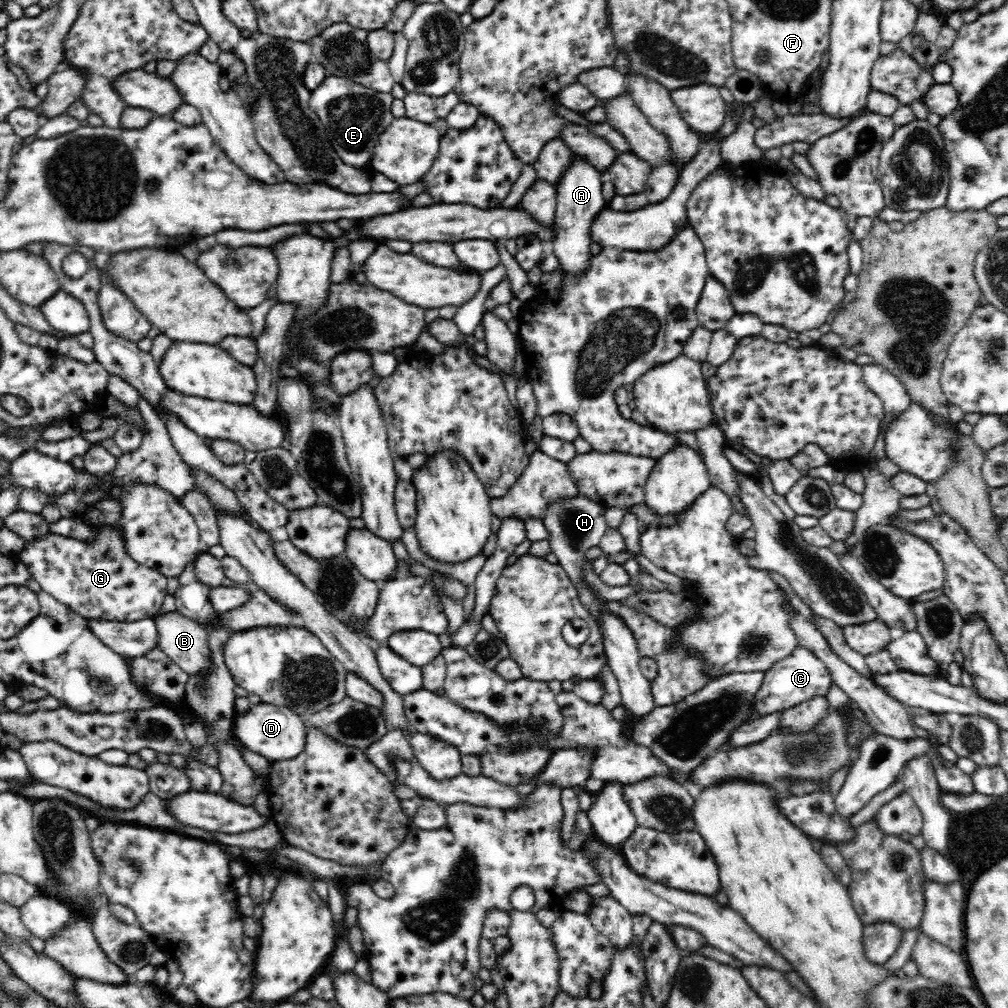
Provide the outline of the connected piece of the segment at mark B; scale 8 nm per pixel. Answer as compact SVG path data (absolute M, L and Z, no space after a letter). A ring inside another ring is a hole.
M177 609L160 612L153 617L158 642L165 652L184 672L204 672L208 663L207 631L195 620L180 614Z

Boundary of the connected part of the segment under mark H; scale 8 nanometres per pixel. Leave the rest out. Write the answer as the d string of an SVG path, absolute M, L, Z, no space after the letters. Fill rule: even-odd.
M575 494L574 497L559 499L549 503L547 510L544 511L543 522L548 530L548 542L551 552L558 558L559 566L570 577L572 583L578 591L579 599L585 604L585 607L593 614L595 621L600 624L598 617L598 599L594 593L590 593L590 589L582 583L583 564L585 555L590 551L590 548L599 546L606 530L606 509L600 504L588 499L582 494Z

